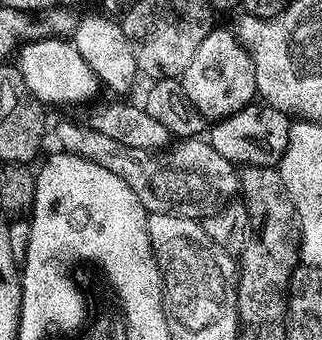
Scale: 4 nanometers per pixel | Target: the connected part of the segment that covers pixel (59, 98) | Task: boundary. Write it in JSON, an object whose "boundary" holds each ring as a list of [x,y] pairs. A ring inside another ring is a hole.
{"boundary":[[[43,38],[39,41],[26,41],[18,47],[17,65],[29,92],[44,104],[52,102],[55,106],[69,106],[73,102],[88,103],[93,94],[101,90],[101,83],[95,77],[93,68],[85,64],[81,52],[77,52],[74,41],[57,38]]]}

